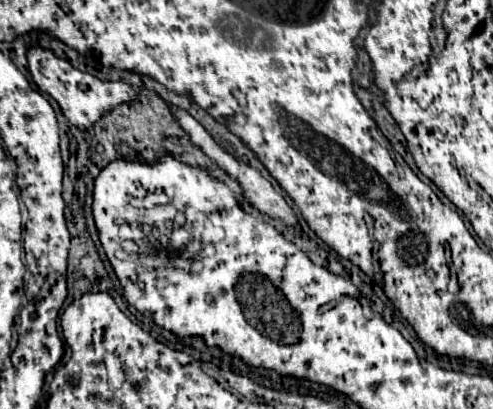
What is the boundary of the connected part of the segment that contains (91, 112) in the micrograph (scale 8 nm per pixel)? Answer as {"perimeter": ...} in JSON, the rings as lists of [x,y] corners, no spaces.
{"perimeter":[[[39,45],[27,51],[27,63],[29,63],[29,73],[35,85],[39,87],[39,91],[51,95],[59,103],[63,115],[79,129],[89,129],[93,123],[99,121],[103,113],[111,111],[119,103],[125,103],[137,97],[137,89],[133,89],[131,85],[121,83],[121,81],[115,81],[115,83],[99,81],[97,77],[75,69],[69,61],[57,57],[51,49],[43,49]]]}

